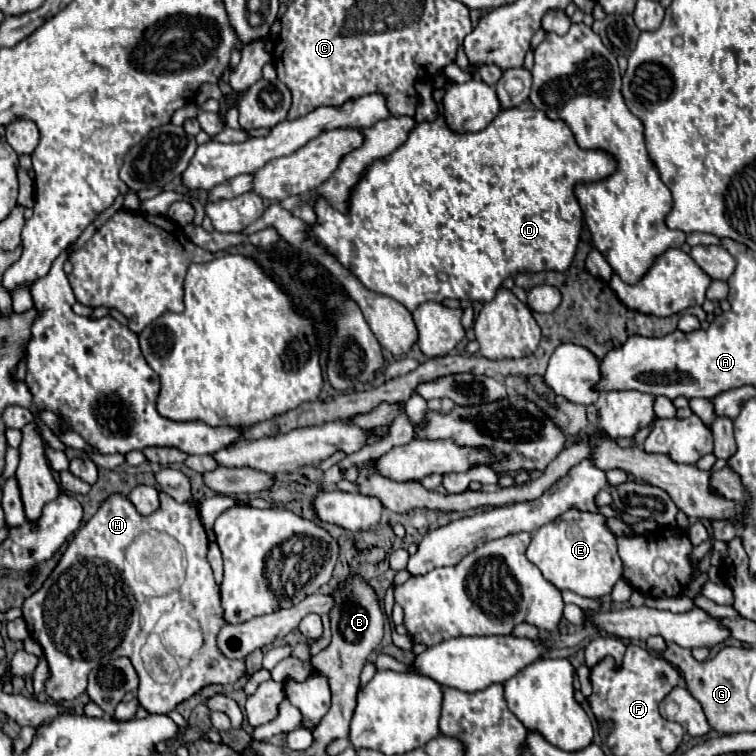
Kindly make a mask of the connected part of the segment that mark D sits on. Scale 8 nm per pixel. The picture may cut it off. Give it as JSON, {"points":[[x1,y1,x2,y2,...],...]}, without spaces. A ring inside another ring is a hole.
{"points":[[439,106,437,118,435,120,423,120,417,122,417,126,409,132,405,144,401,144,395,152,391,152,385,158,373,160,369,164,369,168,363,172,363,176,359,178,359,182,353,186,351,194,349,194,349,212,339,212,335,210,327,198,317,196,313,210,317,214,317,222,309,226,307,236,321,246,327,254,331,254,339,264,343,264,367,290,377,292,377,294,385,294,393,300,397,300,399,304,403,304,409,312,413,312,419,304,423,302,441,302,443,300,443,280,445,280,445,298,457,298,457,300,473,300,473,302,489,302,493,300,497,288,501,286,501,282,509,276,519,272,541,272,541,270,557,270,563,272,565,268,569,268,575,250,577,250,577,242,579,242,579,234,581,234,581,226,583,226,583,216,581,216,581,208,579,202,573,194,573,186,579,182,595,182,601,178,607,178,611,172,615,170,615,160,605,154,605,152,595,152,595,150,581,150,575,144,575,138,569,130,569,126,563,120,549,120,545,116,545,112,537,110,537,108,507,108,501,110,487,128,483,128,481,132,465,132,465,134,455,134,445,118,443,118,443,108]]}

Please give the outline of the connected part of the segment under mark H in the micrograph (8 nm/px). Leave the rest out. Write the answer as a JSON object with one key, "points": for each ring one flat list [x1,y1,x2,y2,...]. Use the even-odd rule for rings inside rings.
{"points":[[161,492,161,508,149,516,141,516,125,496,111,496,95,516,75,532,55,570,21,606,27,630,31,638,41,644,51,668,45,692,55,702,79,698,87,690,89,672,101,664,101,658,109,658,109,652,115,652,117,656,123,654,133,662,139,674,139,704,151,714,167,714,175,710,177,704,205,686,235,684,239,678,247,676,245,658,231,660,217,648,217,634,225,626,225,618,219,588,207,562,207,544,209,540,199,510,189,504,177,504,171,496,165,496,165,492]]}

